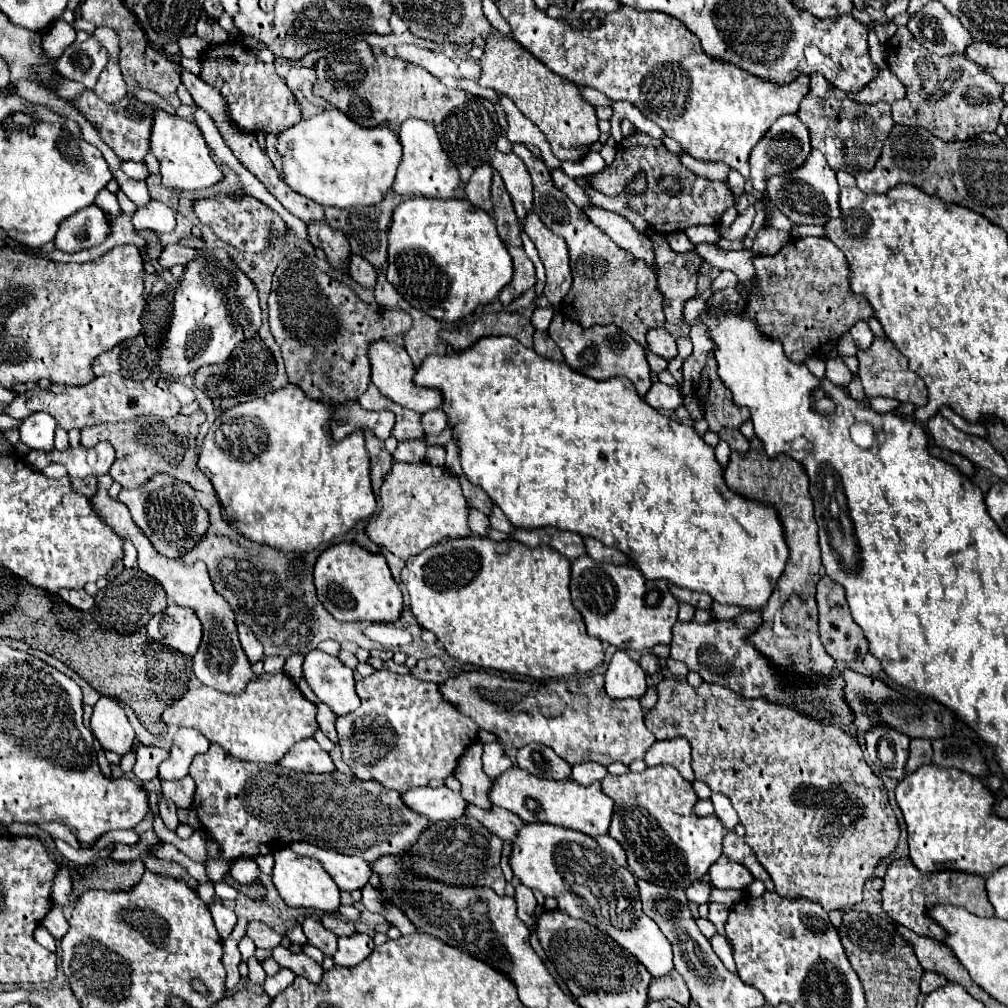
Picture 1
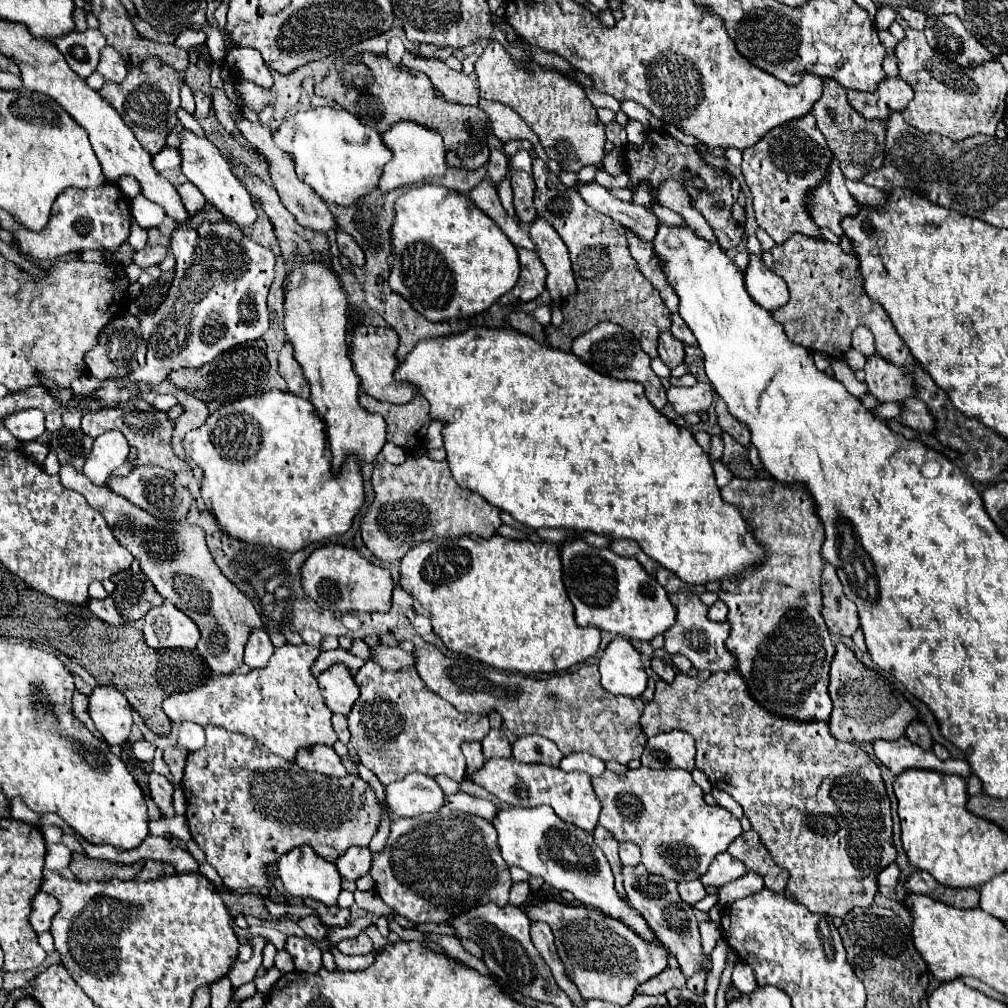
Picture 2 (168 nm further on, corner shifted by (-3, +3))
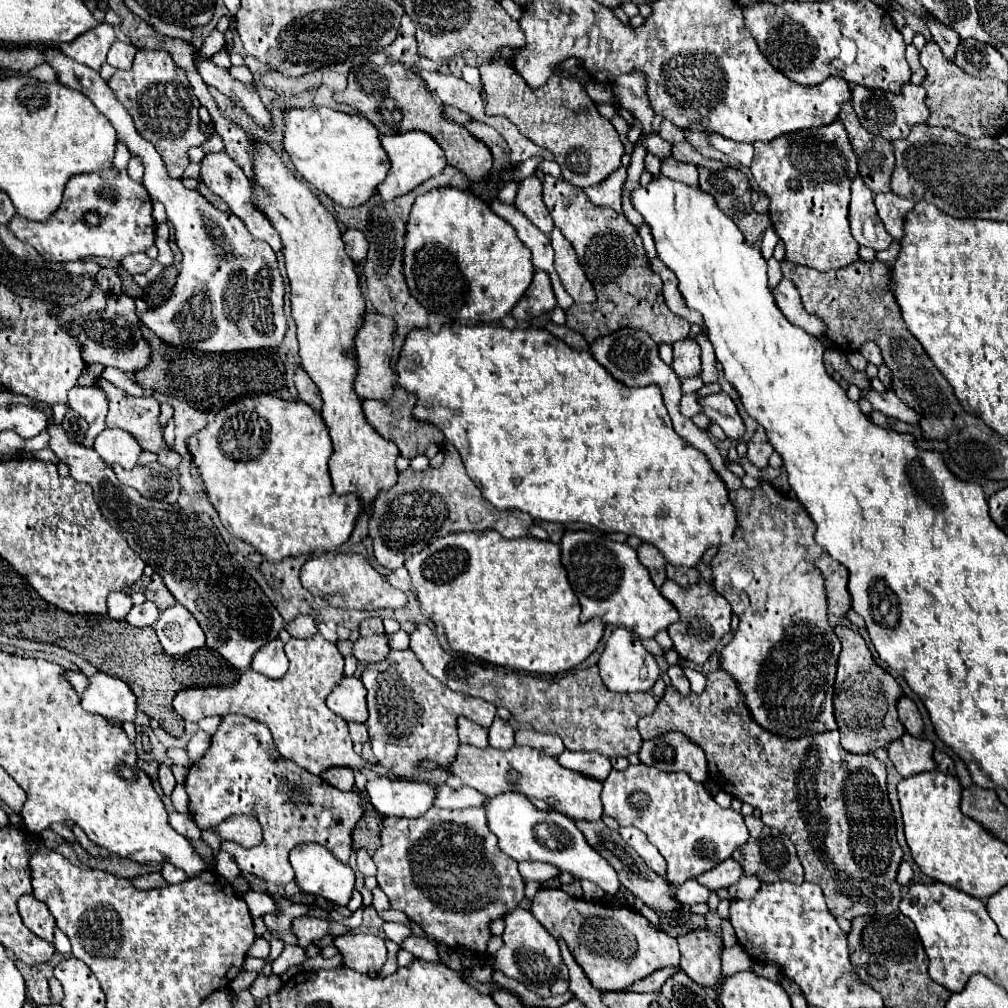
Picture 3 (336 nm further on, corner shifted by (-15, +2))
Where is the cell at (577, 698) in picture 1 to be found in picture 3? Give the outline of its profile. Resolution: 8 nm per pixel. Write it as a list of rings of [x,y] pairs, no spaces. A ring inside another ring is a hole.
[[[423,624],[411,632],[411,650],[425,670],[451,690],[483,698],[497,708],[507,708],[519,724],[529,724],[537,732],[559,736],[565,748],[573,752],[597,752],[607,758],[639,754],[643,740],[637,730],[637,720],[653,714],[657,706],[649,692],[617,694],[607,690],[597,666],[559,676],[539,676],[485,666],[481,662],[471,662],[467,656],[453,656],[441,648],[435,632]]]

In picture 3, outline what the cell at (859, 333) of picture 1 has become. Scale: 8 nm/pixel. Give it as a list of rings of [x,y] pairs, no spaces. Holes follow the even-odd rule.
[[[865,342],[865,344],[859,348],[859,352],[865,356],[867,362],[871,362],[871,364],[875,364],[875,366],[881,366],[881,364],[883,364],[881,350],[879,350],[879,346],[877,346],[875,342]]]

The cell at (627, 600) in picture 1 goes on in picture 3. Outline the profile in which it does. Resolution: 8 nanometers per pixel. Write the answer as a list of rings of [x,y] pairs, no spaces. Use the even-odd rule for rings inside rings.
[[[595,530],[567,532],[561,540],[561,562],[583,608],[581,622],[601,618],[605,624],[627,628],[639,638],[653,638],[679,620],[675,606],[655,588],[647,568],[637,560],[637,552],[627,544],[611,542]]]

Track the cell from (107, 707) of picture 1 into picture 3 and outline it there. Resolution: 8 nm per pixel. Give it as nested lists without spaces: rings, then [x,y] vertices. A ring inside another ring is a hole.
[[[103,672],[89,678],[89,688],[81,698],[81,706],[87,712],[97,712],[103,718],[117,720],[121,724],[135,722],[137,716],[137,698],[131,688],[123,680]]]

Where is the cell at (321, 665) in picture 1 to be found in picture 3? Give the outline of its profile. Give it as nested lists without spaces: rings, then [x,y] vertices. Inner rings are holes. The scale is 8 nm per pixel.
[[[345,676],[327,696],[327,706],[347,722],[365,722],[367,720],[365,694],[367,690],[359,678]]]

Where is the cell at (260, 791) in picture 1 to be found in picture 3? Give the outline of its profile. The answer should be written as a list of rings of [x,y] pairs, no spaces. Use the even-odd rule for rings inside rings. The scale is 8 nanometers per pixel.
[[[227,714],[219,724],[217,732],[211,738],[209,750],[203,758],[189,768],[185,790],[189,794],[189,812],[195,824],[201,830],[217,828],[225,818],[233,814],[249,814],[255,816],[263,828],[263,842],[251,850],[239,846],[237,842],[221,842],[221,850],[225,850],[239,866],[241,872],[253,874],[265,882],[285,886],[295,878],[293,868],[289,862],[289,852],[305,842],[323,844],[337,860],[347,862],[353,852],[353,830],[355,822],[365,814],[365,796],[357,790],[341,792],[335,786],[323,782],[319,776],[303,770],[295,762],[285,760],[271,738],[271,732],[265,724],[255,722],[251,718],[243,718],[241,714]]]

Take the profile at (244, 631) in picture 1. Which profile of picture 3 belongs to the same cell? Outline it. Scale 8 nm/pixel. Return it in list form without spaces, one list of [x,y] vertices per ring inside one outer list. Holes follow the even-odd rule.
[[[279,638],[267,642],[267,646],[255,652],[251,668],[269,678],[281,678],[287,672],[287,656],[283,652],[283,642]]]

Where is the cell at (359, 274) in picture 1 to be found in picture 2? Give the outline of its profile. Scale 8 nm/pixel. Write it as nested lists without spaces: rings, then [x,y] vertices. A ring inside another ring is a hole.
[[[337,231],[337,247],[339,247],[339,251],[341,251],[347,259],[351,259],[353,265],[357,265],[357,267],[363,267],[363,265],[365,265],[365,255],[363,255],[363,251],[359,249],[359,245],[355,243],[353,237],[347,237],[347,233]]]

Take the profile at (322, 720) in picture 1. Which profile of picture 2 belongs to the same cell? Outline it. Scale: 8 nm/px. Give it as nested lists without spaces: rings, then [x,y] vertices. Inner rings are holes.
[[[333,715],[333,729],[339,735],[341,743],[349,743],[349,729],[347,729],[347,717],[343,715]]]

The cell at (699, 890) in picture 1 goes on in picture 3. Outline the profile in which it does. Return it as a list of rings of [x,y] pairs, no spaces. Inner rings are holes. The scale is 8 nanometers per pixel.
[[[687,880],[685,884],[681,884],[677,888],[677,898],[685,906],[691,906],[697,902],[707,902],[709,894],[711,894],[711,890],[707,886],[701,886],[697,880]]]

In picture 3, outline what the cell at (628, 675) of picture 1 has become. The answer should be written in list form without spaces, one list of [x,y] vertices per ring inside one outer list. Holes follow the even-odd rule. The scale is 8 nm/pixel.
[[[615,628],[611,638],[607,640],[607,646],[599,660],[599,670],[603,682],[611,692],[649,692],[661,676],[655,658],[645,650],[641,640],[623,628]]]

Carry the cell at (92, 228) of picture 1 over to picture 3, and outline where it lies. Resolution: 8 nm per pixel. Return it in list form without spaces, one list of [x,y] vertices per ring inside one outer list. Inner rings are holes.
[[[107,168],[101,174],[79,174],[67,182],[63,204],[47,222],[33,222],[13,216],[9,230],[25,244],[33,246],[47,262],[83,260],[89,256],[107,256],[121,260],[129,254],[145,252],[155,242],[155,220],[151,216],[151,198],[141,184],[133,182],[125,170]],[[85,214],[97,214],[97,222],[89,222]]]

